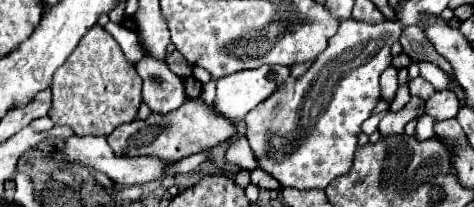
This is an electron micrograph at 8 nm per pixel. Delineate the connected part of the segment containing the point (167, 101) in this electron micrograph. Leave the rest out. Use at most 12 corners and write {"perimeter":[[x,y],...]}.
{"perimeter":[[143,57],[143,101],[169,113],[187,99],[183,79],[165,61]]}

